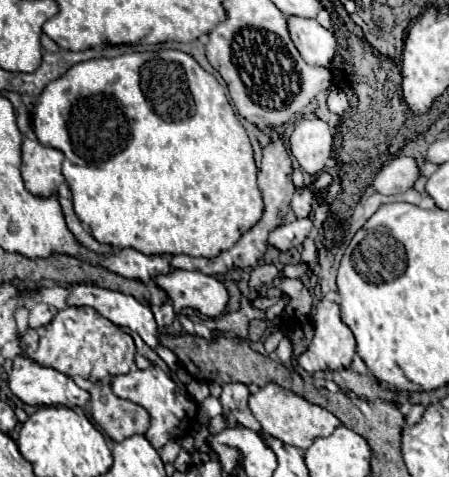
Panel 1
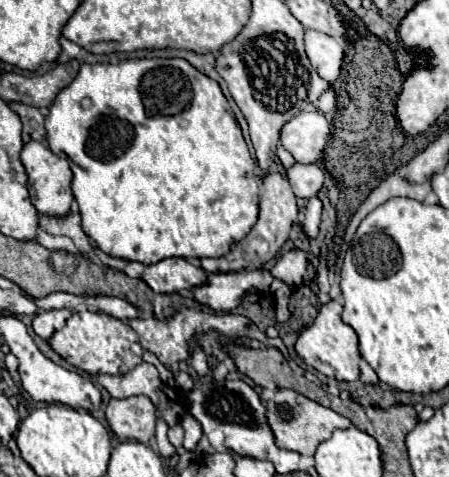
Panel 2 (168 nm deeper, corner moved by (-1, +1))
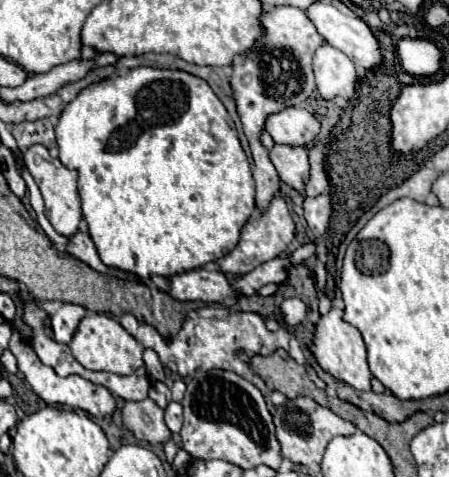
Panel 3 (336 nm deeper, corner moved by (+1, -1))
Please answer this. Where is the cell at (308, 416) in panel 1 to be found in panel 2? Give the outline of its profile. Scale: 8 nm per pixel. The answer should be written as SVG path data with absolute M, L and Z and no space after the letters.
M277 390L275 400L267 402L267 420L275 434L275 442L279 448L293 450L293 452L299 452L305 456L313 456L317 446L331 438L333 430L351 426L351 422L345 416L297 394L295 390Z

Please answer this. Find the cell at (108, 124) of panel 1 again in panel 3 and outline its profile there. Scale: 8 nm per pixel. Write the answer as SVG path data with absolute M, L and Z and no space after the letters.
M139 66L139 68L131 68L123 76L93 82L87 88L83 88L65 106L65 110L61 112L61 118L55 124L55 138L57 138L61 164L79 172L79 196L81 196L83 218L89 224L89 236L95 242L95 248L97 248L101 260L107 266L137 274L139 278L149 278L153 274L173 276L173 274L185 272L185 270L201 268L207 262L215 262L215 260L227 256L237 246L241 228L255 208L255 184L251 178L251 164L239 144L237 132L231 128L229 112L225 110L221 100L215 96L211 86L193 74L187 74L181 70Z

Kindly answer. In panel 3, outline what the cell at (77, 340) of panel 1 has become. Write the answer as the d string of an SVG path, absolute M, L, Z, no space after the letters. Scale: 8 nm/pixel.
M87 314L69 342L73 358L87 370L105 370L113 374L131 374L143 366L143 346L115 320L107 314Z

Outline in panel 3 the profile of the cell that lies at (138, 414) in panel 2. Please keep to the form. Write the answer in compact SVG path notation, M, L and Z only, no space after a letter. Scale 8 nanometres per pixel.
M151 398L141 402L125 402L121 408L121 420L137 440L157 444L171 438L171 432L163 422L163 410Z

